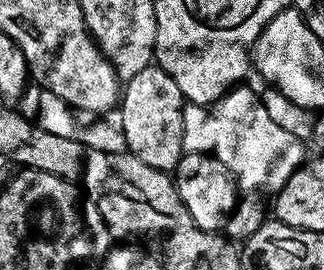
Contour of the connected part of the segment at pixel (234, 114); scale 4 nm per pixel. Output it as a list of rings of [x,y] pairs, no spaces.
[[[233,87],[224,97],[207,107],[185,104],[184,140],[185,153],[209,153],[232,172],[237,186],[244,191],[277,191],[283,188],[297,168],[304,164],[305,142],[270,119],[261,94],[245,87]]]

